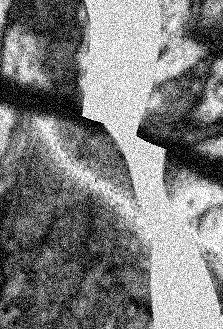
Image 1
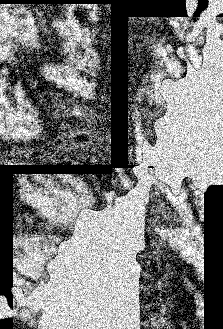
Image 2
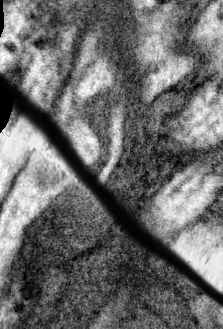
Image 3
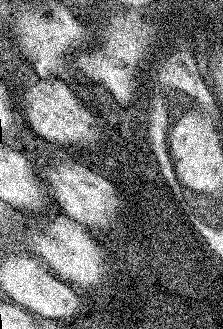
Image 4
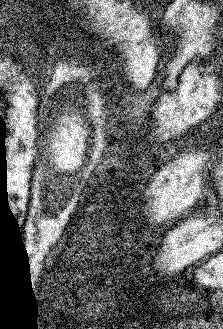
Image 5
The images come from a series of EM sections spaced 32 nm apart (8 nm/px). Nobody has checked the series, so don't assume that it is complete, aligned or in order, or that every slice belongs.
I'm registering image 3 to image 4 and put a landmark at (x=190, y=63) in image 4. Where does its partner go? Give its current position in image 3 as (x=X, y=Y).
(x=79, y=64)

